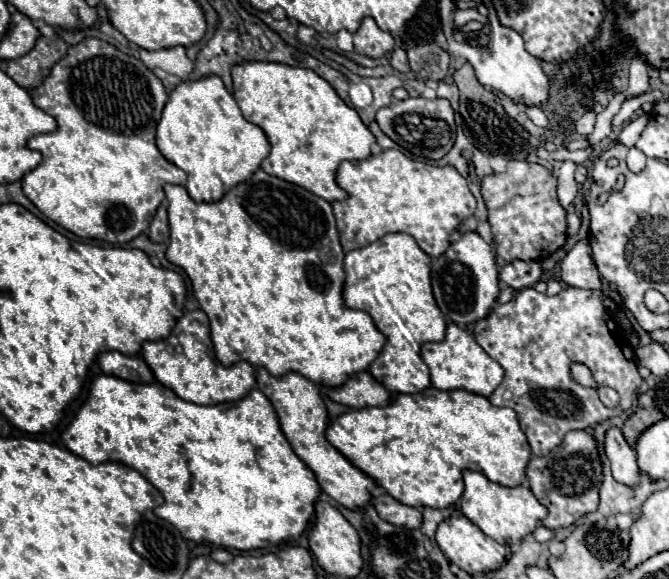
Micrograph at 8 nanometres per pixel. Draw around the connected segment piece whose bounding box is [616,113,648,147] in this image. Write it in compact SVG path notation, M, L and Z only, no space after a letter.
M646 113L636 115L634 119L630 119L630 121L622 127L622 131L620 131L618 137L616 137L616 143L626 145L626 147L634 147L636 141L638 141L638 137L642 135L646 123L648 123L648 115L646 115Z

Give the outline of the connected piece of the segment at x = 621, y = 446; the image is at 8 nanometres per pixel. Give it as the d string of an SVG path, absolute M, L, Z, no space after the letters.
M610 427L604 435L604 453L610 461L612 475L616 481L626 485L636 485L640 471L634 461L634 449L624 439L622 431L618 427Z

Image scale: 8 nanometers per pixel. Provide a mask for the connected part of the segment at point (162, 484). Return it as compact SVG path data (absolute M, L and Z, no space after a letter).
M96 375L86 401L60 439L72 453L94 465L116 461L142 473L164 497L156 515L196 543L254 551L284 539L298 539L314 515L312 503L320 497L314 473L296 457L280 431L272 403L258 389L238 401L204 407L180 399L162 383L130 383L114 375Z

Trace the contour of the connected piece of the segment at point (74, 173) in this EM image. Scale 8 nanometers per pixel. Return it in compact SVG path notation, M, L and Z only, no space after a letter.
M86 37L78 45L68 47L68 53L50 69L48 77L30 91L30 95L38 109L56 119L58 127L52 133L28 139L28 147L42 153L42 163L22 177L22 189L42 215L74 235L124 245L148 229L158 205L164 201L162 187L166 183L186 183L186 173L170 163L154 143L156 125L168 93L162 81L138 57L120 51L102 39Z

